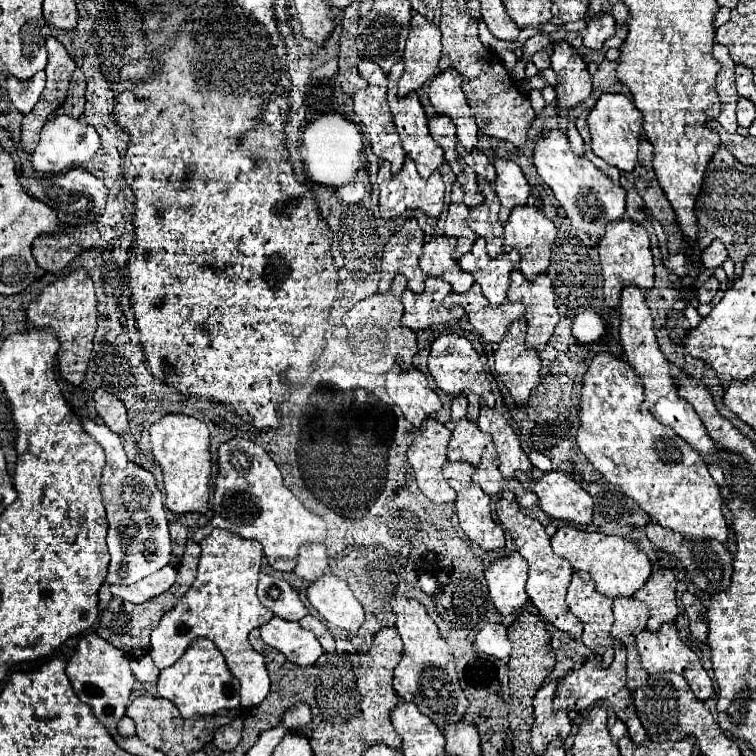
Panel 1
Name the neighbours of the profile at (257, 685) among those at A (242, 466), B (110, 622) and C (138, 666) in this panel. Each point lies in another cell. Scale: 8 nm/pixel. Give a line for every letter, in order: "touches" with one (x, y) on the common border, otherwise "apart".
A: touches (244, 538)
B: touches (178, 599)
C: touches (153, 661)

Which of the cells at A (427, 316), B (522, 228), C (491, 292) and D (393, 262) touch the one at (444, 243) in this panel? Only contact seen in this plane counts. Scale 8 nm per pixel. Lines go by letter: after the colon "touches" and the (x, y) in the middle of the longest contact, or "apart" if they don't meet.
A: touches (442, 279)
B: apart
C: touches (466, 271)
D: touches (419, 264)

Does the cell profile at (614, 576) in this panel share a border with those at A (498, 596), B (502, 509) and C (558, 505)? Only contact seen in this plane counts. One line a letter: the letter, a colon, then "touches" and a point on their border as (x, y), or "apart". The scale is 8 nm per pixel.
A: apart
B: touches (559, 555)
C: touches (578, 526)

